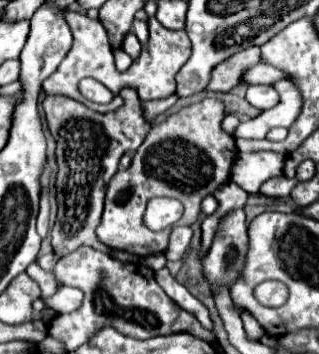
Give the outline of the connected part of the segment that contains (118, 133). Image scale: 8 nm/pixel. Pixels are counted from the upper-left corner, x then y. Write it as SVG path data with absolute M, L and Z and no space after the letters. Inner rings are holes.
M131 88L121 90L121 98L125 106L119 112L99 114L87 110L77 100L65 96L47 96L43 100L43 110L49 122L49 130L57 140L57 222L51 230L51 246L57 256L65 256L79 246L91 246L101 252L111 252L109 246L101 244L95 236L95 228L99 226L103 212L103 198L111 176L117 172L119 160L125 152L135 152L147 132L151 130L151 122L143 114L143 106L137 98L137 92Z

